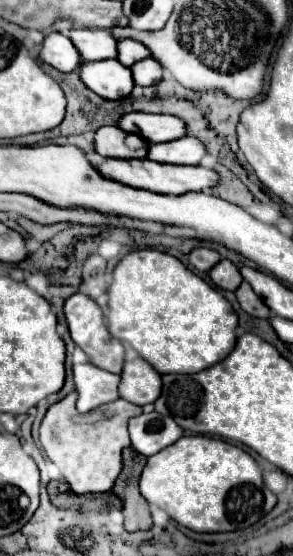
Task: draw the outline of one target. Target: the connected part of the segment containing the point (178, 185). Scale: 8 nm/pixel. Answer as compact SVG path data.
M107 158L97 168L109 176L111 180L123 180L123 184L131 184L133 188L145 188L163 194L185 194L185 192L201 192L205 188L213 188L219 184L219 174L213 168L205 166L181 166L181 164L161 164L153 160L117 160Z

